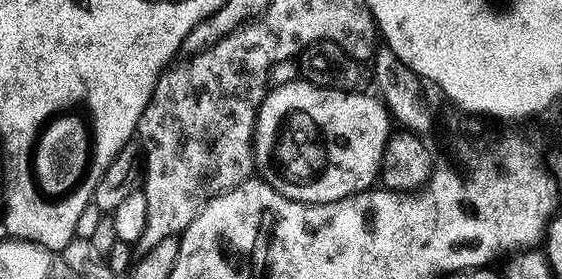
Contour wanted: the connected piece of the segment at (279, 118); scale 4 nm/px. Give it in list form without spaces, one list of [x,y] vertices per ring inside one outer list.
[[[296,77],[292,83],[281,83],[272,86],[263,104],[259,106],[259,112],[255,114],[255,136],[253,138],[253,167],[258,178],[270,185],[274,191],[279,191],[285,197],[289,197],[298,203],[332,203],[341,201],[350,195],[360,195],[362,191],[370,191],[376,186],[379,179],[379,165],[383,159],[384,145],[393,130],[393,120],[384,104],[374,94],[348,93],[337,89],[325,89],[312,83],[305,82],[301,77]]]

